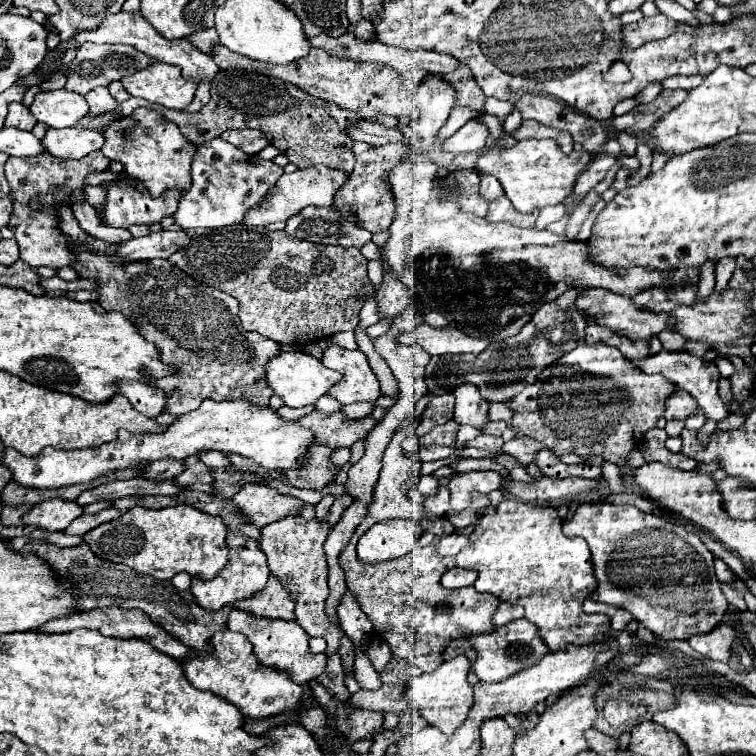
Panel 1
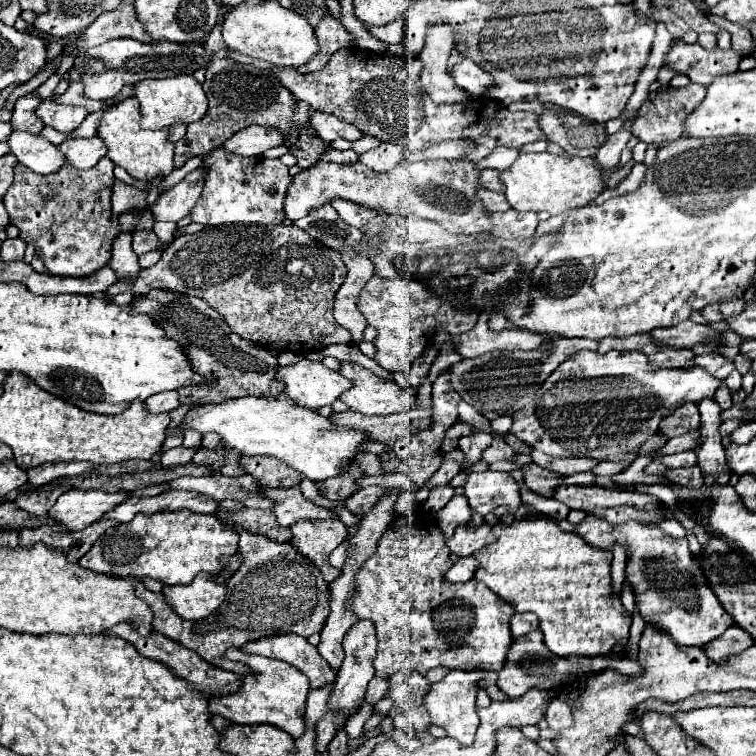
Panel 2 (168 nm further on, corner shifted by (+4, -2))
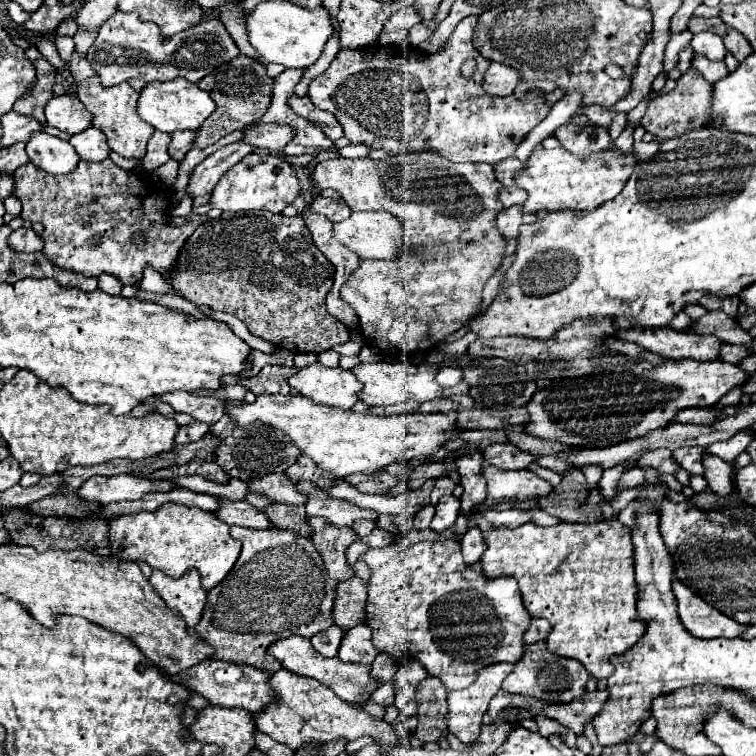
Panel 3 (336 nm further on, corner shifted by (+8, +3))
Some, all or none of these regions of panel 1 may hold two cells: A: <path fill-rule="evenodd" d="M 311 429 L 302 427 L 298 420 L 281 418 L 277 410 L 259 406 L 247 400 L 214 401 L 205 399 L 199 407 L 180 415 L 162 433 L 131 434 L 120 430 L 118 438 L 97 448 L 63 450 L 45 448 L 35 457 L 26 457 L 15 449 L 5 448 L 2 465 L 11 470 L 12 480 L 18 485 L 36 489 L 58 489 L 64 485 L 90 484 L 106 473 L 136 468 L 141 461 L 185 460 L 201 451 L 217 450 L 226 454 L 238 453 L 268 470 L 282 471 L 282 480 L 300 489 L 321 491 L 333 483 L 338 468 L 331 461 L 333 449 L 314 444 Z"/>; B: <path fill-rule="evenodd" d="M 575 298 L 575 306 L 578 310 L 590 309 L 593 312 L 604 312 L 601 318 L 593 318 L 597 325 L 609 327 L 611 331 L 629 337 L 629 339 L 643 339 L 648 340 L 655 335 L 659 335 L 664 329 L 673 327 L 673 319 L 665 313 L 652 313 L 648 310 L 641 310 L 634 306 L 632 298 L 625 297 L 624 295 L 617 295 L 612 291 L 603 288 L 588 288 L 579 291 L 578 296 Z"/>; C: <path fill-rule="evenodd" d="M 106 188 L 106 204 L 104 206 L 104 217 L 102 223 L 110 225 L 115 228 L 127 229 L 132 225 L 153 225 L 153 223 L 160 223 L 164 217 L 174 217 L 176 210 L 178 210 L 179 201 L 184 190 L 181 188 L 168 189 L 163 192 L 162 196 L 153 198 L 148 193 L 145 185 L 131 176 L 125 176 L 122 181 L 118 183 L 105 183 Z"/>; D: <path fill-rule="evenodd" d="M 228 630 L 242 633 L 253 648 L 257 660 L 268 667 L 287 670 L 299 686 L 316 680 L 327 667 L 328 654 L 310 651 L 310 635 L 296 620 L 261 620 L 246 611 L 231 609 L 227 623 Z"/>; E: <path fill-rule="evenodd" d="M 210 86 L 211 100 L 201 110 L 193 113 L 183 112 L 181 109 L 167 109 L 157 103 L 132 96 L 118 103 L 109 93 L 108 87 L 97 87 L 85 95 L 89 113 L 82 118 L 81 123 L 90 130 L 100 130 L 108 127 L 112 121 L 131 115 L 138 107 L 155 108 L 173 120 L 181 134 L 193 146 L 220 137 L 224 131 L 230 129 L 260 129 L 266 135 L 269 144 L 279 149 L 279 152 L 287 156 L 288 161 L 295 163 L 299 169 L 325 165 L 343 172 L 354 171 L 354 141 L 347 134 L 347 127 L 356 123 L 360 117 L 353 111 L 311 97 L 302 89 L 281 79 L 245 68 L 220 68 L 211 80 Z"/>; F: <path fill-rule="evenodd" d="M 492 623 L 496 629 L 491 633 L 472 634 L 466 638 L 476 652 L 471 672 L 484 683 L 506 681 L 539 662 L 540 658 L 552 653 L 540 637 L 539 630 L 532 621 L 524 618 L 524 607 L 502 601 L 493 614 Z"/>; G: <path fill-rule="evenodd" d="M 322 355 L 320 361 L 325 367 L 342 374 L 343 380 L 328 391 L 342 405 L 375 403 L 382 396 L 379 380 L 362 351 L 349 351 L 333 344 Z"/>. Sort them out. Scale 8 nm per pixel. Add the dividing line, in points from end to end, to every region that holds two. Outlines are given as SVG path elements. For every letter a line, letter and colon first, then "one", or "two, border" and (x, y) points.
A: two, border (314, 444), (308, 450), (307, 459), (301, 468), (291, 468), (282, 471)
B: one
C: one
D: one
E: two, border (118, 103), (112, 111), (97, 114), (87, 126)
F: two, border (523, 618), (510, 620), (505, 625), (499, 625), (496, 628)
G: one

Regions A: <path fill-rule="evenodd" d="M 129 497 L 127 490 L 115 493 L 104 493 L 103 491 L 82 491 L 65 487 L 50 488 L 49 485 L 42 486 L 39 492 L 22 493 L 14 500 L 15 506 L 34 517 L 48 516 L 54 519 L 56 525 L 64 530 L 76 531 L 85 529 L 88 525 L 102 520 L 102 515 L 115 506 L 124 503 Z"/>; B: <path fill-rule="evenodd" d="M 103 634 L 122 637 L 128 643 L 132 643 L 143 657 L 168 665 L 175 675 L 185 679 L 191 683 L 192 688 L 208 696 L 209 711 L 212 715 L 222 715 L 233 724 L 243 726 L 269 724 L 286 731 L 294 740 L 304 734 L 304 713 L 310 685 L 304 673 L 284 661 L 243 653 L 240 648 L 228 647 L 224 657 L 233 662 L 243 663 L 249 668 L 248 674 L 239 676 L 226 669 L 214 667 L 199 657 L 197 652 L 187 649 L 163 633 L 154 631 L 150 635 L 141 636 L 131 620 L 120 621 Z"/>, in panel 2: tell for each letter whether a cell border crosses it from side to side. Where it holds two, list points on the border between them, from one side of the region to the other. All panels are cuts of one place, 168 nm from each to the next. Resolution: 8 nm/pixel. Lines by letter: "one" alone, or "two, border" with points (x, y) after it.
A: two, border (68, 489), (50, 506), (46, 512), (47, 515)
B: two, border (240, 676), (238, 686), (234, 691), (221, 691), (207, 695)

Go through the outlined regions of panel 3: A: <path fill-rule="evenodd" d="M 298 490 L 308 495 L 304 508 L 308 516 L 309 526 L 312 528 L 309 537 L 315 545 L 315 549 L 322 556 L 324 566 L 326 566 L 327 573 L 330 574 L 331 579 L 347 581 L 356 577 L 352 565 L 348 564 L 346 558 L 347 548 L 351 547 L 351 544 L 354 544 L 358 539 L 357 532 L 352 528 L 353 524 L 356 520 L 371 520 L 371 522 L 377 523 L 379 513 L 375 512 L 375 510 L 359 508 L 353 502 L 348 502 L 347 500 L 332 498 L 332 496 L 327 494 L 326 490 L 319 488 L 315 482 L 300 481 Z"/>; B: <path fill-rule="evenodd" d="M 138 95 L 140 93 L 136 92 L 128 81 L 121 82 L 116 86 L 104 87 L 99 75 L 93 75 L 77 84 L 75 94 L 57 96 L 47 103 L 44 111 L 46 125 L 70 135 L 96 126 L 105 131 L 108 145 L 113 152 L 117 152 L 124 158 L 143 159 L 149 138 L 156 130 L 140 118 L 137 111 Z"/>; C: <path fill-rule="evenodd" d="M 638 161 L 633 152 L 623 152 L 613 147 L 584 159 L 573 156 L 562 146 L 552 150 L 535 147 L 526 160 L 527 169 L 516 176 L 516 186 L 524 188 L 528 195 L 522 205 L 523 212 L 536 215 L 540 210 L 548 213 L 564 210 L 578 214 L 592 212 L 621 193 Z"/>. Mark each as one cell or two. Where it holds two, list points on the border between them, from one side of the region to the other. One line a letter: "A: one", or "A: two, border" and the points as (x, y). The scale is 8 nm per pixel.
A: two, border (308, 517), (322, 516), (335, 525), (351, 527)
B: two, border (75, 93), (81, 104), (92, 115), (92, 125)
C: one

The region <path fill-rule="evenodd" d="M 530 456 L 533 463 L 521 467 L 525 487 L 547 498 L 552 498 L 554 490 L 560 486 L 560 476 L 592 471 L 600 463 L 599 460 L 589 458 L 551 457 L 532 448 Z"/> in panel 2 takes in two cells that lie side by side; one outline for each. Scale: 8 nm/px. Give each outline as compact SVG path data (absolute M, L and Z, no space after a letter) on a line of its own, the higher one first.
M530 450L532 462L547 470L554 471L560 476L568 476L581 471L592 471L599 463L599 460L589 458L558 458L545 455L543 451Z
M535 463L522 465L521 471L523 471L525 487L535 493L539 493L539 495L552 498L554 490L560 486L558 480L560 475L558 473L535 465Z

